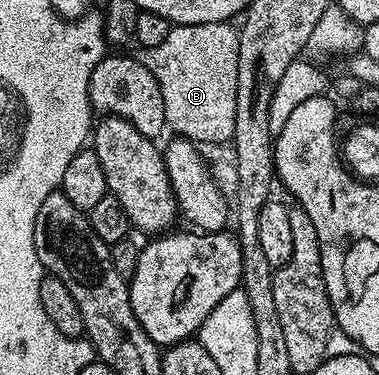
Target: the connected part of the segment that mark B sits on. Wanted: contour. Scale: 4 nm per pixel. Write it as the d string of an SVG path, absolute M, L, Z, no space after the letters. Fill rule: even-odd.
M229 22L201 23L200 25L175 24L160 44L139 48L136 57L160 85L164 101L167 128L193 142L229 142L235 131L236 69L239 67L238 31Z

